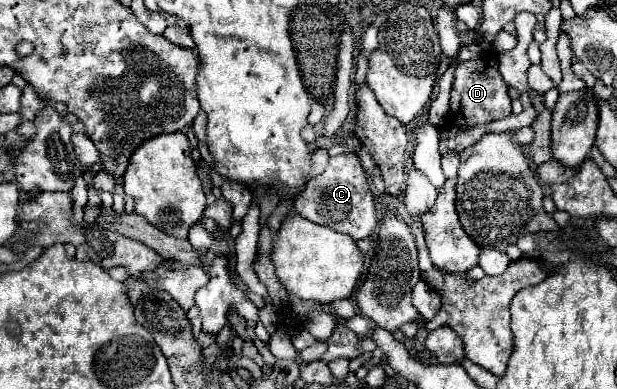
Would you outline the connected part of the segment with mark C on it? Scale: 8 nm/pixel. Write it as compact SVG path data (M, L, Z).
M340 154L330 158L328 168L320 176L308 180L304 192L294 200L294 208L302 218L308 218L310 222L328 226L336 232L344 232L352 236L352 240L360 240L370 236L378 226L374 202L376 198L368 190L368 182L358 156Z

